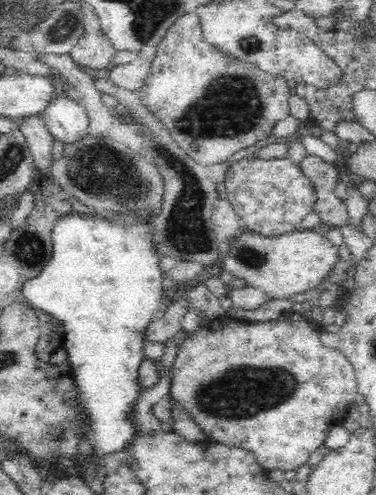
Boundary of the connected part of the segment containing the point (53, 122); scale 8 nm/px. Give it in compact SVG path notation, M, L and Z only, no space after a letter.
M56 95L40 113L56 141L68 146L82 141L87 135L89 118L80 100L68 95Z

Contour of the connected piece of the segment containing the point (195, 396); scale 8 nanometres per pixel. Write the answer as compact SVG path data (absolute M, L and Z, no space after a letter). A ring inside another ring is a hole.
M288 308L277 319L262 322L242 321L241 319L232 319L227 315L211 319L205 326L200 326L193 333L189 333L179 347L176 360L171 368L169 396L177 406L181 406L181 409L190 415L190 418L194 419L194 422L198 423L204 437L211 442L249 450L255 455L258 464L266 470L296 471L297 468L307 463L313 453L324 451L324 440L328 437L330 430L335 426L345 424L344 420L349 406L354 403L354 398L359 393L354 367L339 348L325 347L320 340L320 334L321 330L315 324Z

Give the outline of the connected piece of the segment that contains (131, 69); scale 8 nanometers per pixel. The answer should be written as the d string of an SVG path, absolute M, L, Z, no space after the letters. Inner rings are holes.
M157 46L144 48L136 60L124 65L113 65L110 68L109 79L120 88L139 93L146 77L150 74L156 50Z

